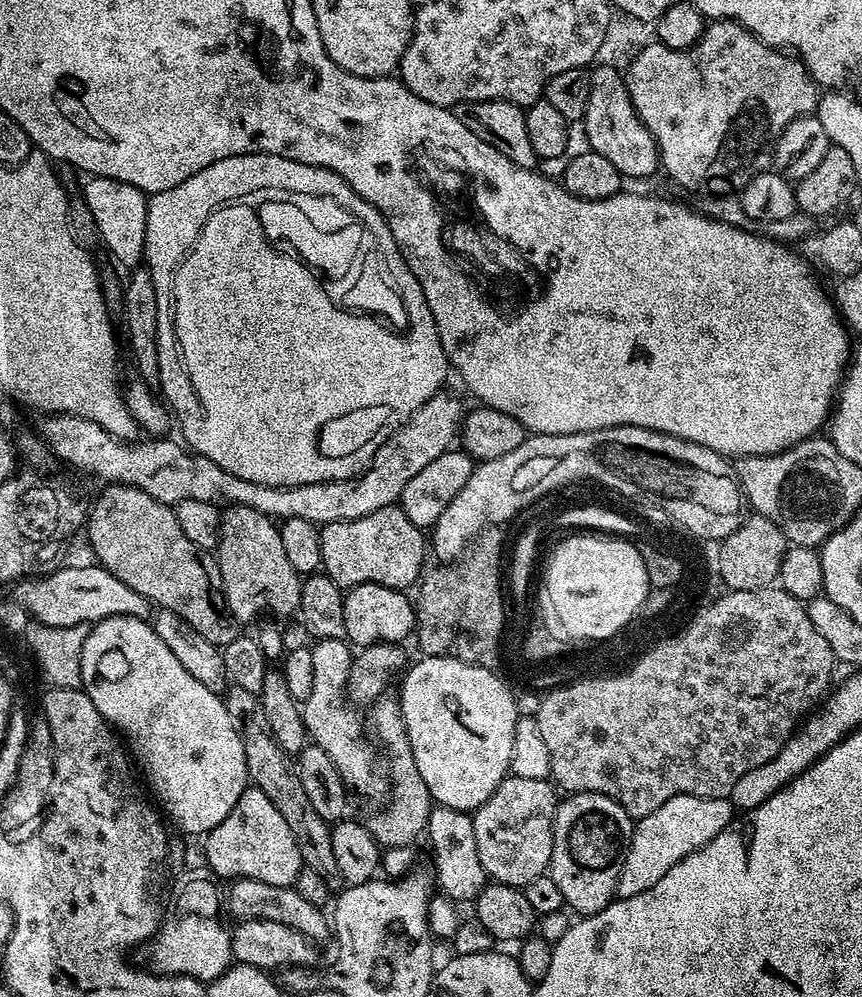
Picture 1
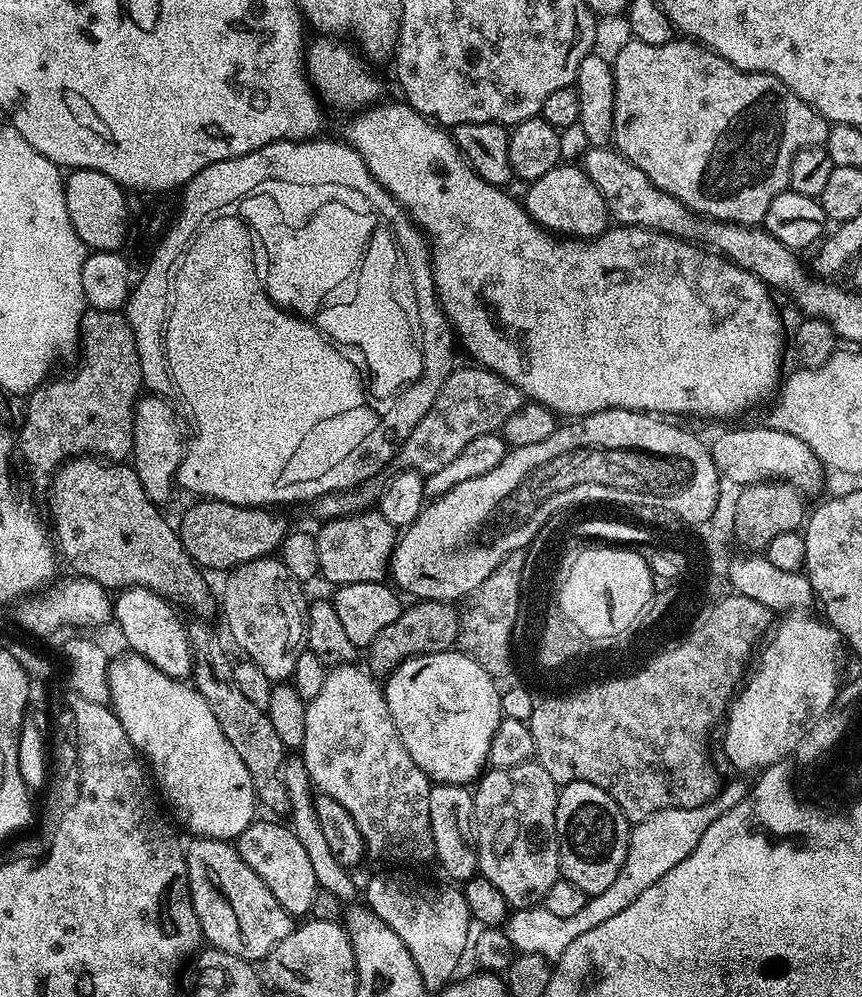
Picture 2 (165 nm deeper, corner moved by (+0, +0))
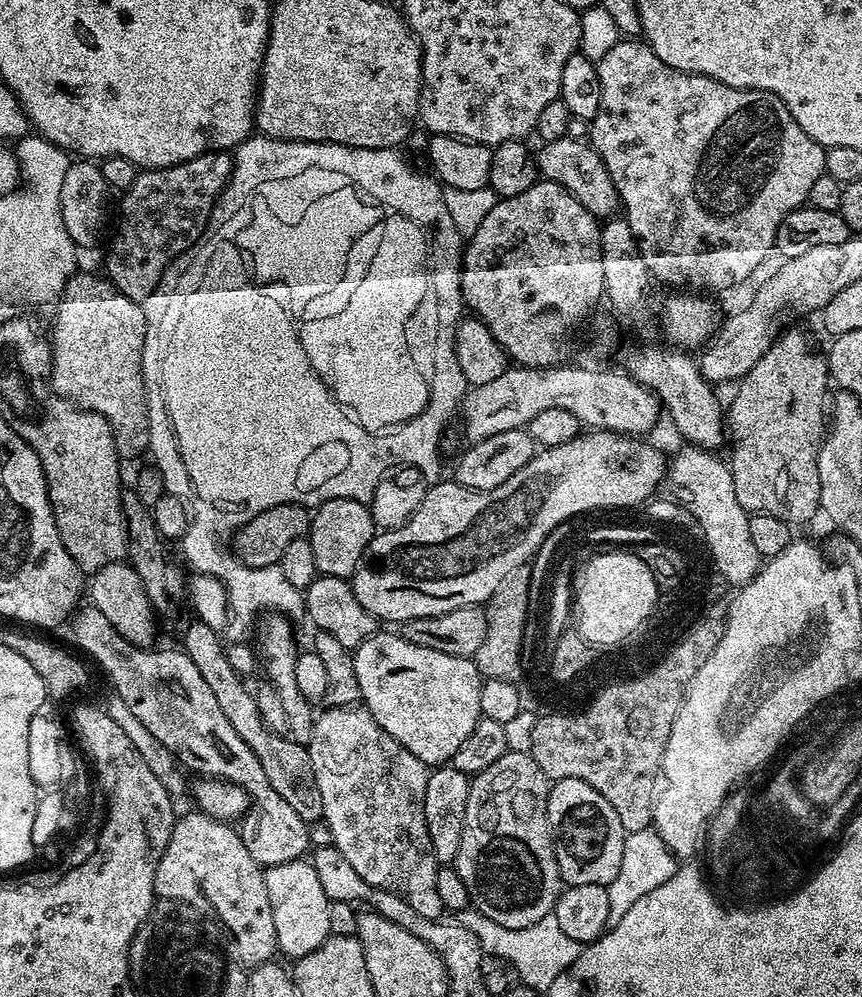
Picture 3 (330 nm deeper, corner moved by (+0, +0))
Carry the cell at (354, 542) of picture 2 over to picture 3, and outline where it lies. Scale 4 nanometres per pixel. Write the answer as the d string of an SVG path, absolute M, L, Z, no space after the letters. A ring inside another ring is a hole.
M334 498L319 505L311 513L311 518L312 527L308 530L307 538L311 548L314 549L317 573L348 580L363 561L368 551L368 544L378 531L372 520L369 505L363 500Z

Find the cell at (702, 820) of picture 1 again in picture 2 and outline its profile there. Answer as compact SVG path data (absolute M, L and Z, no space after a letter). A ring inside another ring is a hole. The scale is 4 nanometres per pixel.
M736 780L733 784L725 783L716 797L708 804L694 806L693 808L667 808L658 810L650 814L650 818L639 821L631 829L628 837L628 849L626 850L626 862L622 862L622 870L618 870L618 878L602 890L602 894L590 896L586 906L578 910L578 914L573 914L570 918L554 918L550 910L542 906L534 908L518 908L509 915L506 921L506 931L513 949L517 953L539 954L545 957L549 962L555 962L560 959L560 955L578 938L578 934L586 934L586 930L594 930L594 926L602 926L614 914L626 910L638 894L645 892L662 874L670 874L674 866L685 863L688 857L695 853L698 842L704 840L707 828L710 822L722 818L726 810L734 810L738 802L742 802L748 797L749 785Z

